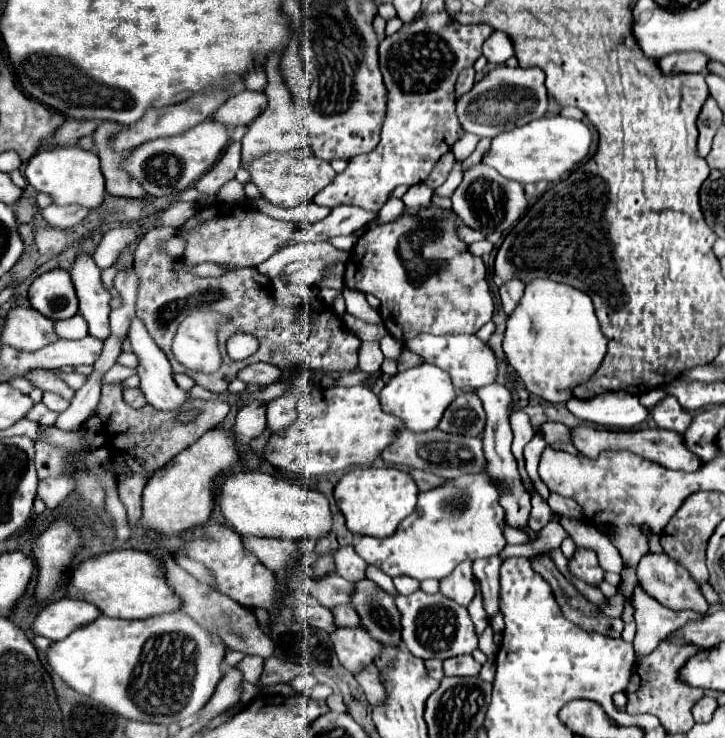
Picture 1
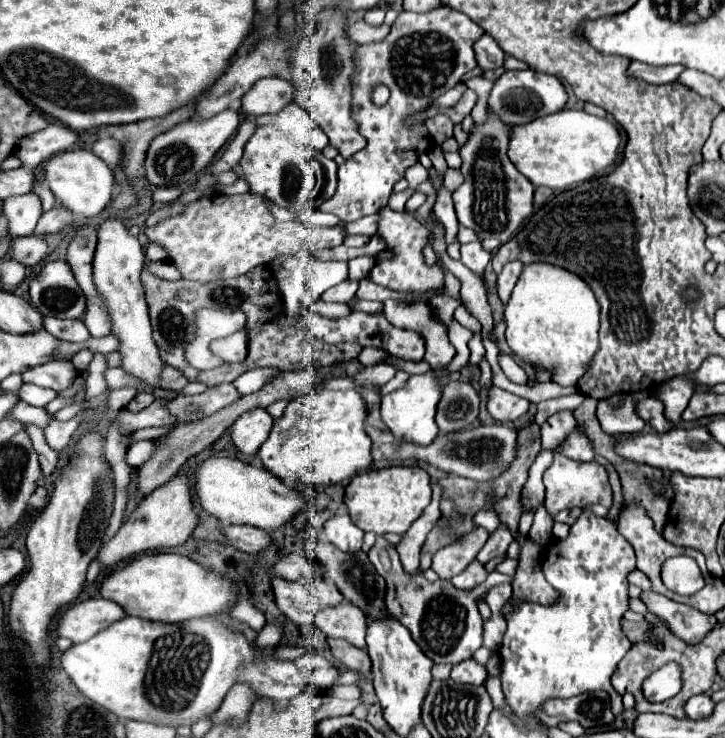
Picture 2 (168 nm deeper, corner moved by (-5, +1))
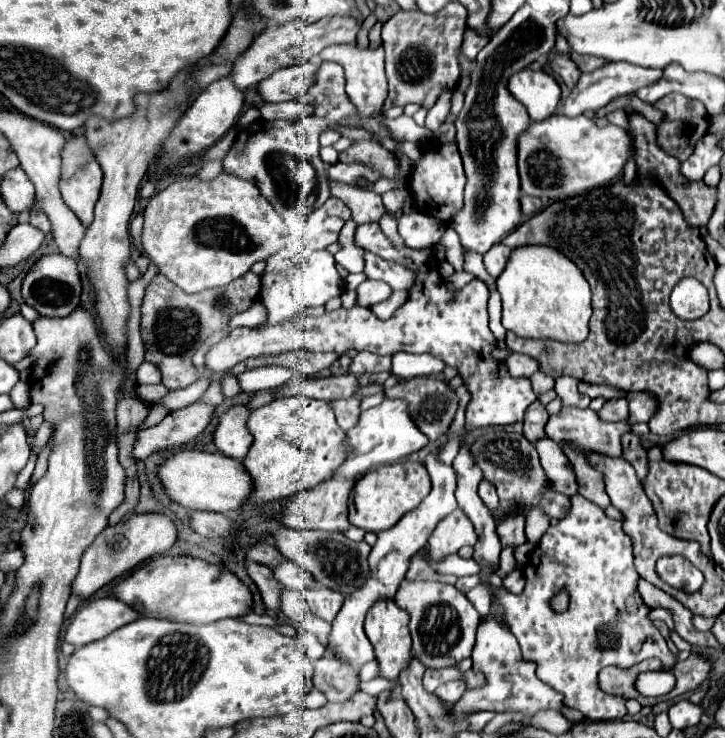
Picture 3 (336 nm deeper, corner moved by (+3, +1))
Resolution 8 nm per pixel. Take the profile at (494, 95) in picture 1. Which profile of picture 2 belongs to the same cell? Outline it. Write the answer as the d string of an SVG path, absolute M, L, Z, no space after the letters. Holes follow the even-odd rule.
M507 70L493 84L493 90L487 100L487 108L501 122L513 126L513 124L529 124L535 118L555 114L565 106L565 102L567 102L567 92L555 76L535 70Z

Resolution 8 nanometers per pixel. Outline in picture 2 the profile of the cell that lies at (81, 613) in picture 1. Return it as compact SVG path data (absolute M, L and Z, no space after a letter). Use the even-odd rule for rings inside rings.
M89 598L85 602L71 604L63 612L59 612L57 620L57 636L69 638L75 642L85 642L111 622L121 620L125 616L123 608L105 598Z

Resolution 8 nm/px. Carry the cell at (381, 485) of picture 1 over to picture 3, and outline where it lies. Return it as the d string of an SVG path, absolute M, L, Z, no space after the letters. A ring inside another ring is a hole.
M397 462L375 470L369 470L353 488L353 504L349 508L349 522L365 532L383 532L395 526L407 512L417 508L423 498L431 492L431 480L423 464L419 462Z

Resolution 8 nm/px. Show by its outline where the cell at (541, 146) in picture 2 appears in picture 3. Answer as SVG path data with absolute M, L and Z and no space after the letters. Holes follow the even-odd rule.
M551 116L543 122L533 122L519 138L519 176L521 190L529 196L567 200L571 196L589 192L599 186L607 186L621 178L627 160L635 148L629 134L615 126L597 126L587 116Z

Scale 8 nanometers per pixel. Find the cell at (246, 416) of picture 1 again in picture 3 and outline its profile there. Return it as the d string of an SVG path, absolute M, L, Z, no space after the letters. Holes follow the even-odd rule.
M243 404L231 406L225 414L221 414L219 424L213 432L213 444L221 454L235 460L245 458L253 440L253 436L245 428L247 418L249 418L249 410Z

